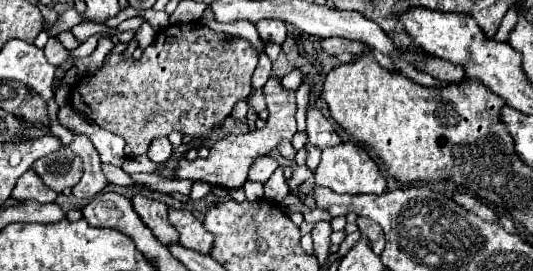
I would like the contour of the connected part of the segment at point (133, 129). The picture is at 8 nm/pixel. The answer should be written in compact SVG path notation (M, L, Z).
M199 22L175 24L157 32L153 44L143 50L141 60L109 54L95 74L83 76L71 88L69 104L87 112L89 118L105 130L121 136L125 140L125 156L137 158L147 152L155 138L169 136L173 130L191 138L207 138L213 126L221 124L231 114L235 102L245 100L253 92L251 74L257 66L257 58L259 54L251 42L239 36L231 38L229 34L215 32Z

